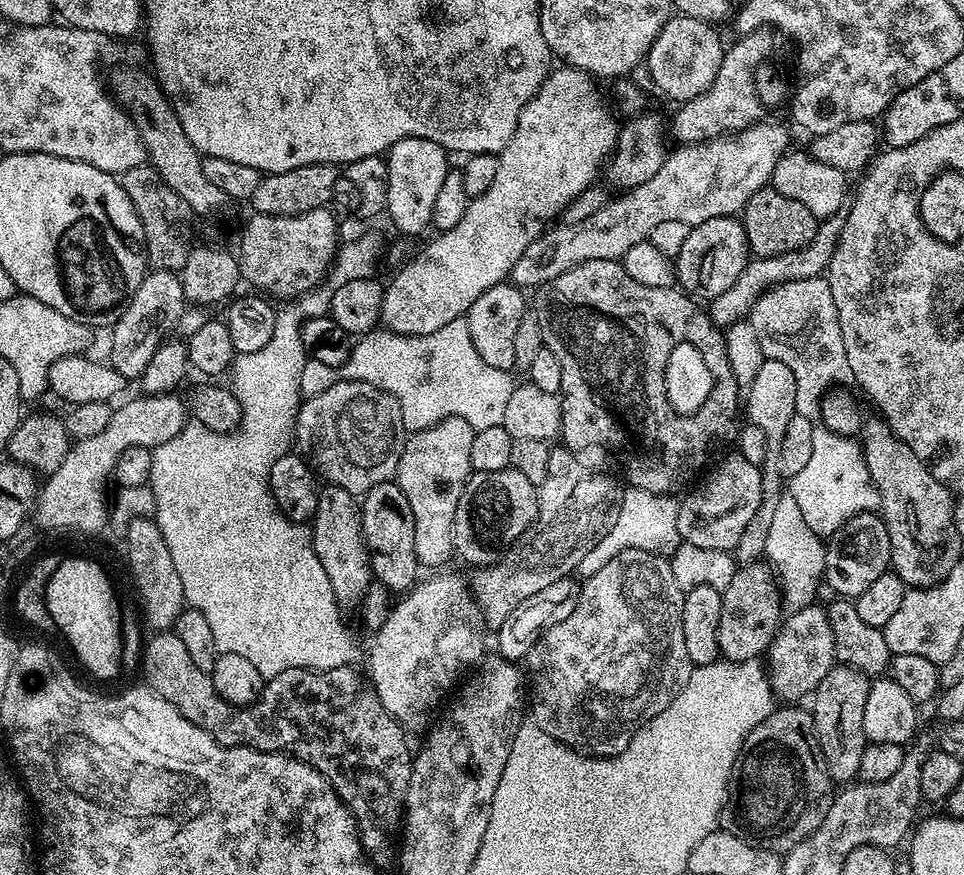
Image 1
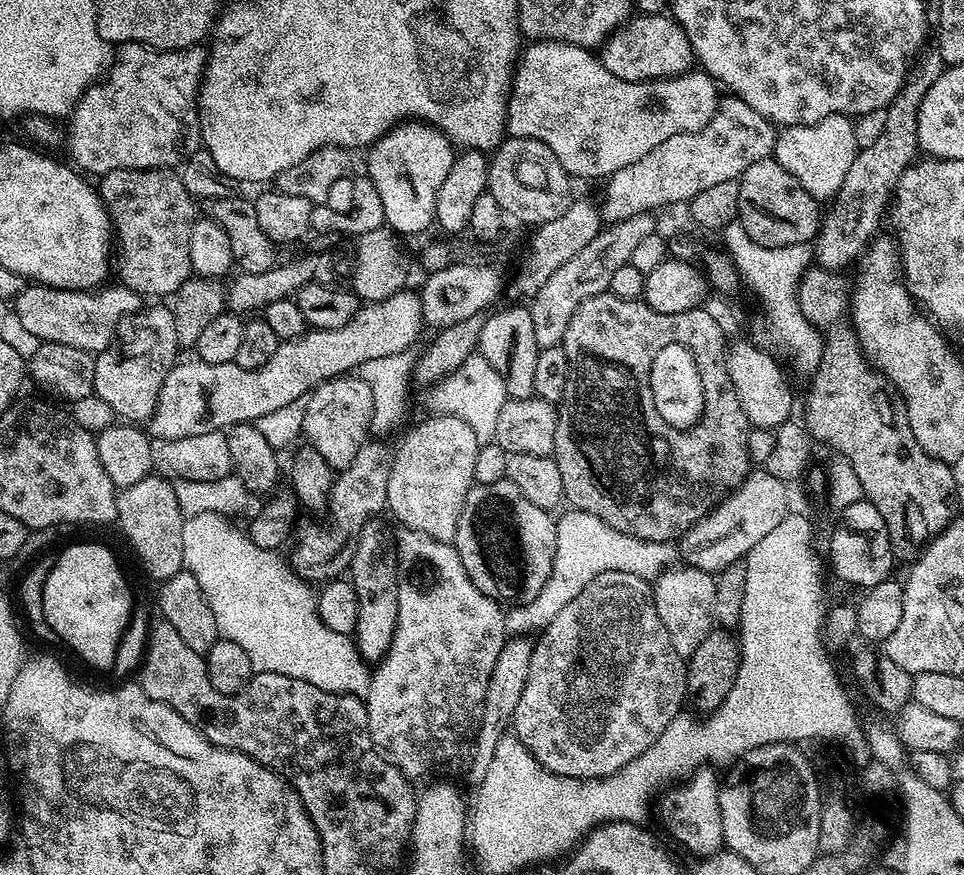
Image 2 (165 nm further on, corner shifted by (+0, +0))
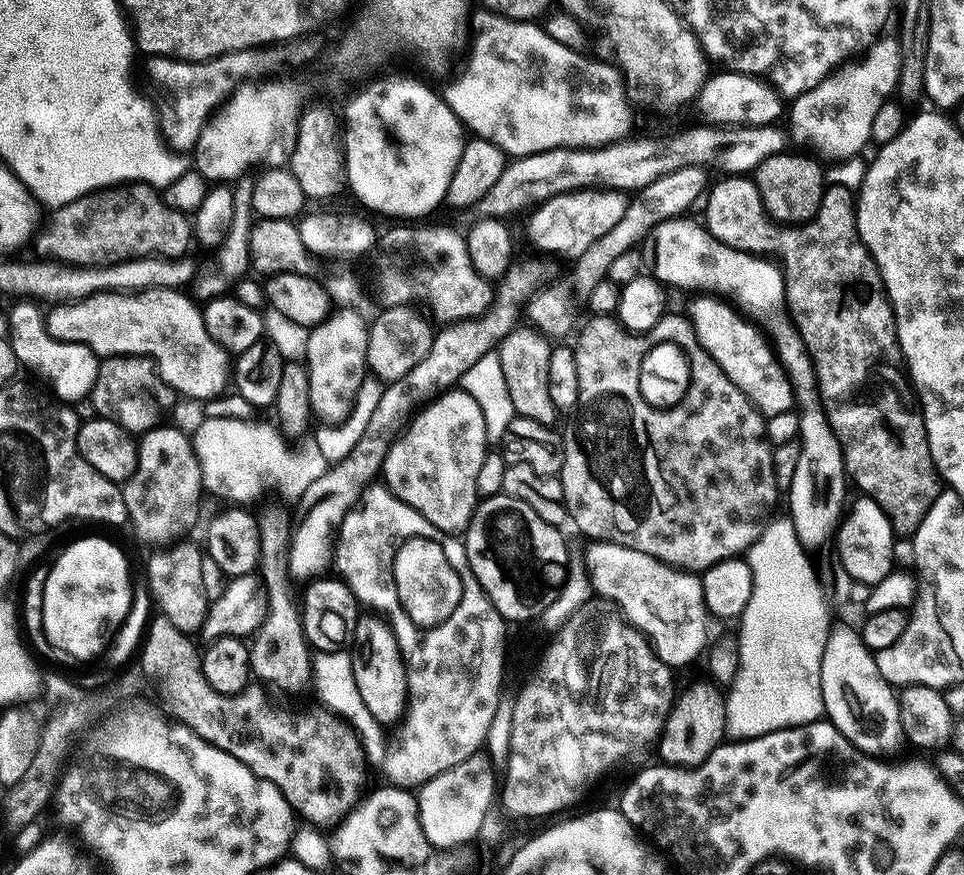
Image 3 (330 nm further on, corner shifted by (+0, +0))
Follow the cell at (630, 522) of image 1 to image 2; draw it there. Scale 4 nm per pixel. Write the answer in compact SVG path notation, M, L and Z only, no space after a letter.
M573 508L567 511L556 520L557 554L552 563L550 578L534 602L513 607L507 613L506 628L509 633L528 634L526 632L543 631L590 582L604 573L637 574L638 577L652 582L679 563L678 552L673 543L639 540L604 525L596 515Z

